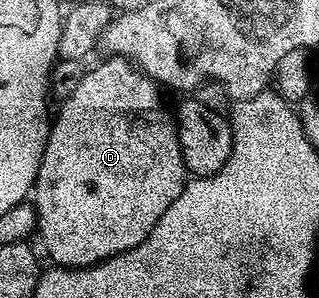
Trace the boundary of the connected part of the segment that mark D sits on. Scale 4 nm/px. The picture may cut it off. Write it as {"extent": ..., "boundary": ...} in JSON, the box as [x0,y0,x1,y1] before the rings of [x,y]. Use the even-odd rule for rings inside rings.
{"extent":[33,59,189,269],"boundary":[[[107,59],[104,65],[99,65],[96,69],[88,68],[83,77],[73,87],[73,95],[69,95],[66,101],[58,106],[59,114],[54,114],[49,125],[47,135],[47,146],[43,152],[43,158],[39,164],[39,170],[35,176],[33,186],[33,201],[35,197],[35,213],[39,216],[39,237],[43,240],[43,245],[47,248],[47,253],[52,257],[56,266],[65,269],[86,269],[93,265],[99,265],[102,261],[107,261],[110,257],[121,255],[133,247],[137,247],[153,231],[153,227],[169,211],[173,199],[181,195],[183,186],[189,180],[189,170],[181,155],[179,146],[179,131],[176,118],[169,110],[163,106],[163,97],[160,86],[149,77],[144,77],[138,69],[134,68],[129,61],[122,59]]]}

